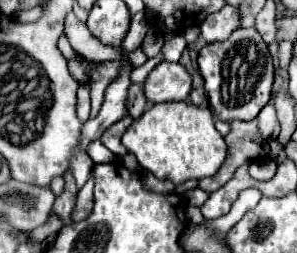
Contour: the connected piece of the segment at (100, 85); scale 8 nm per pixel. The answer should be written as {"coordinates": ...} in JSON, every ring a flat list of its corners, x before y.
{"coordinates":[[121,61,97,63,97,73,93,73,93,81,89,85,89,89,91,89,91,117,95,117,99,113,105,89,109,83,113,83,113,79,119,77,121,65,123,65]]}

